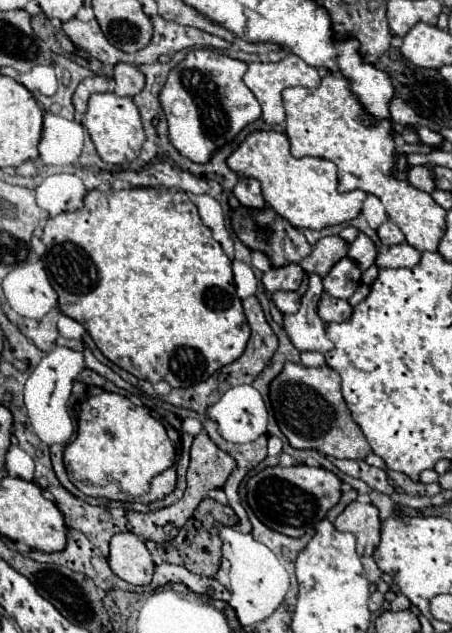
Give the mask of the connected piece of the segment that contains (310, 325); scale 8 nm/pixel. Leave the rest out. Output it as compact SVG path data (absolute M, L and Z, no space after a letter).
M309 275L309 289L301 297L301 309L295 315L283 317L283 329L287 331L295 349L313 349L313 351L333 349L333 341L329 341L325 335L325 323L317 315L317 303L321 291L323 291L321 277Z

